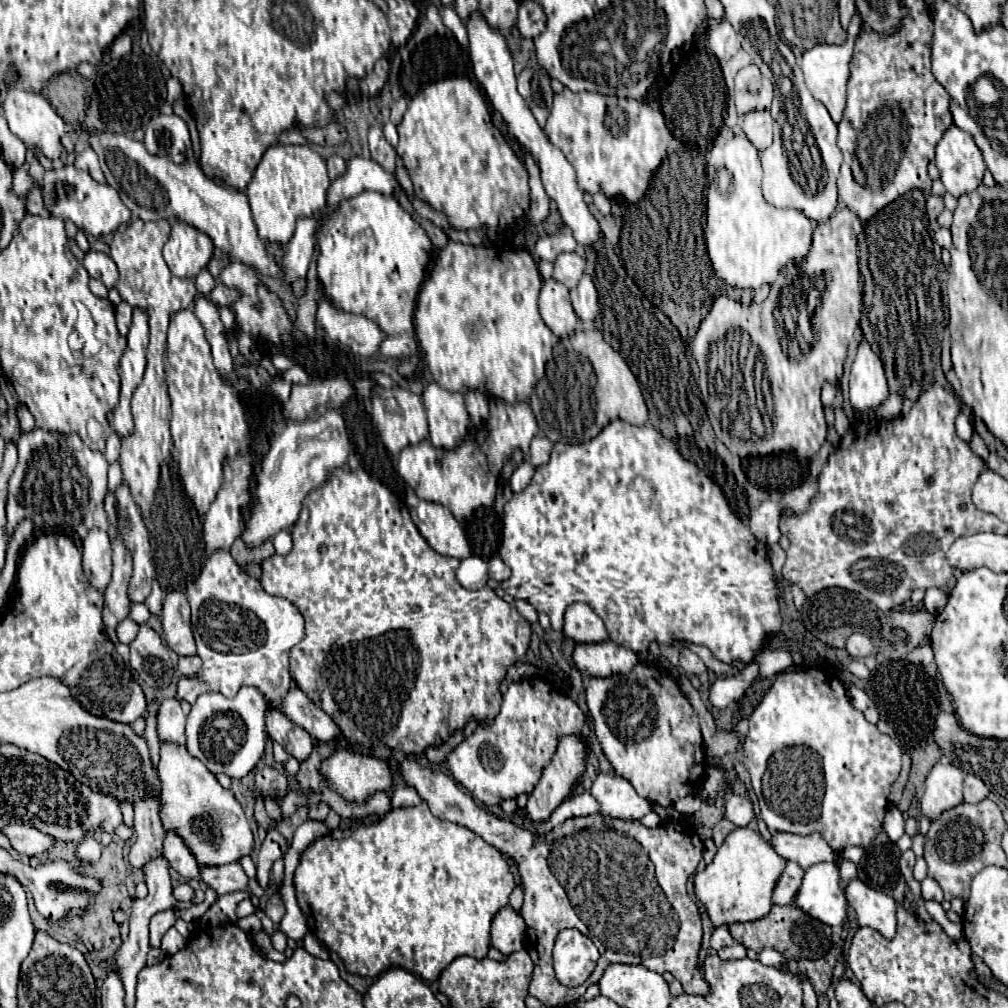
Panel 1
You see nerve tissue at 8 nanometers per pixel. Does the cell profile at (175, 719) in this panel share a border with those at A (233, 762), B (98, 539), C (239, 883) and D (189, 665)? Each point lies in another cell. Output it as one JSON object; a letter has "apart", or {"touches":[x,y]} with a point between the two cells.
{"A":{"touches":[185,730]},"B":"apart","C":"apart","D":"apart"}

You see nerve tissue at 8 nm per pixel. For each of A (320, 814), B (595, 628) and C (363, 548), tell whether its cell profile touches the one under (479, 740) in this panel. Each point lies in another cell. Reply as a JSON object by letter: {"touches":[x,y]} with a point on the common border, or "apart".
{"A":"apart","B":"apart","C":{"touches":[496,714]}}

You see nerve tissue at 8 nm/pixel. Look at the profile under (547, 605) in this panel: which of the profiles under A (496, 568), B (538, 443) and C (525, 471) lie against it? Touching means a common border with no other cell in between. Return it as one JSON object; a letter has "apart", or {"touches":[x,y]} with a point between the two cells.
{"A":{"touches":[506,565]},"B":{"touches":[549,457]},"C":{"touches":[528,484]}}

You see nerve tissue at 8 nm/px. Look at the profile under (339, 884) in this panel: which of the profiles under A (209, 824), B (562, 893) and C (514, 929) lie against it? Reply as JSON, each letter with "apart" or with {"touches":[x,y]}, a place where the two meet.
{"A":"apart","B":{"touches":[465,827]},"C":{"touches":[492,922]}}

